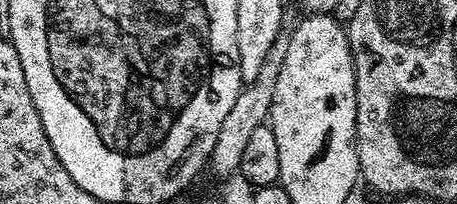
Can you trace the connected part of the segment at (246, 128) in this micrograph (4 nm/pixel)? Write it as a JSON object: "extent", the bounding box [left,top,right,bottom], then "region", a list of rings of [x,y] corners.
{"extent":[211,29,291,177],"region":[[[283,29],[279,37],[275,37],[275,45],[271,45],[271,50],[267,53],[267,61],[263,61],[263,69],[259,69],[259,77],[255,77],[255,81],[242,86],[239,97],[235,97],[235,105],[231,105],[227,117],[223,117],[223,126],[219,129],[219,137],[215,141],[215,149],[211,156],[211,167],[214,167],[221,177],[236,175],[240,172],[243,149],[251,138],[252,131],[266,126],[269,110],[273,104],[275,81],[279,81],[279,69],[283,69],[283,60],[287,58],[287,45],[291,45],[291,34]]]}

